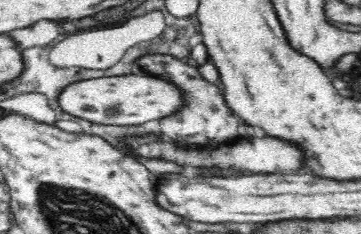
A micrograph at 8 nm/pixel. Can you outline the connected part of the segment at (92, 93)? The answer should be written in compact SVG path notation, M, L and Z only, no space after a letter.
M133 73L73 83L59 95L59 105L65 113L95 125L145 125L181 113L181 109L185 109L185 93L175 87L173 81L157 79L149 73Z

